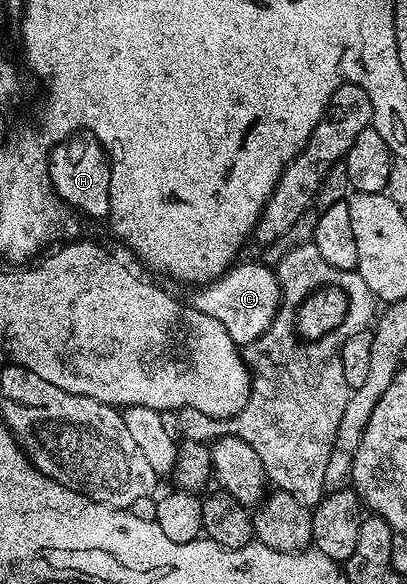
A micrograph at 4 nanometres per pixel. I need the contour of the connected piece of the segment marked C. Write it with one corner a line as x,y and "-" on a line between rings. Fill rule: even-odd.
260,261
254,263
238,262
229,268
224,275
204,284
191,299
191,305
197,311
207,313
207,317
215,317
223,329
231,337
231,341
244,345
255,341
271,325
281,306
281,287
277,283
277,272
272,266

